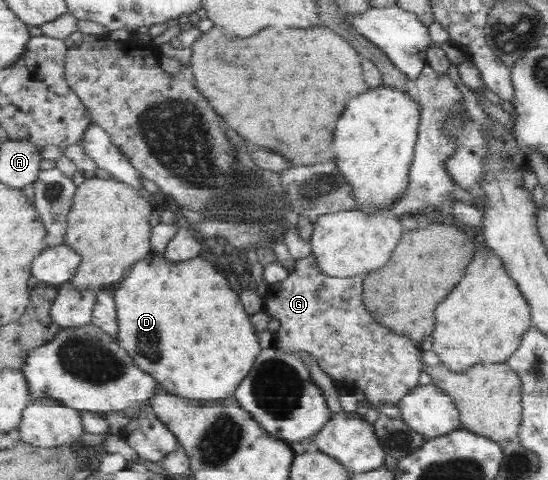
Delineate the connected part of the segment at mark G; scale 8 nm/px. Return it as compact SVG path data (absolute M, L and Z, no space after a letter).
M315 255L305 259L296 259L292 273L287 279L277 284L268 285L267 294L263 297L266 313L278 319L280 327L275 331L274 347L283 352L295 354L295 351L308 352L339 389L360 391L372 408L381 407L381 403L400 408L400 401L419 386L419 377L423 373L423 352L417 341L408 335L399 335L395 331L379 325L367 311L361 301L363 277L333 277L321 271Z

